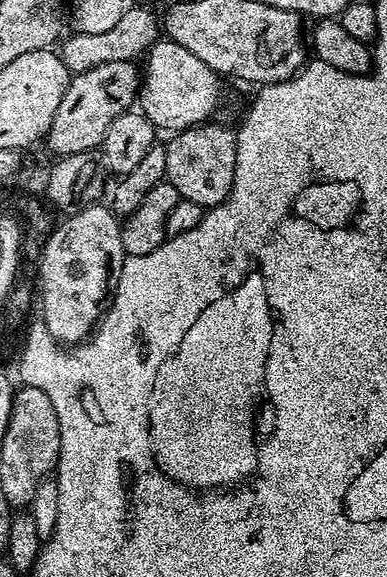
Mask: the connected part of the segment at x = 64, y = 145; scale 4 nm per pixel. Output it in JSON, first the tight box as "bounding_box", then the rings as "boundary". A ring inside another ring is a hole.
{"bounding_box":[45,60,140,156],"boundary":[[[112,60],[108,64],[100,64],[96,68],[86,70],[83,74],[74,74],[64,92],[64,100],[60,100],[60,108],[56,108],[56,116],[52,116],[50,132],[46,135],[45,145],[50,145],[54,156],[65,156],[76,152],[98,150],[104,136],[108,132],[108,124],[116,120],[116,116],[127,113],[130,106],[135,105],[140,94],[140,70],[134,62]]]}

